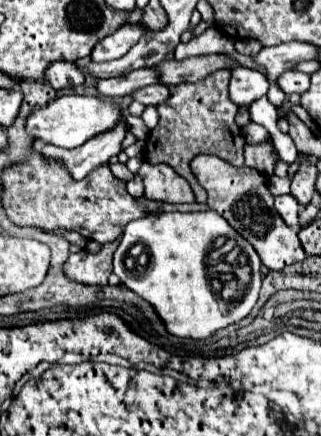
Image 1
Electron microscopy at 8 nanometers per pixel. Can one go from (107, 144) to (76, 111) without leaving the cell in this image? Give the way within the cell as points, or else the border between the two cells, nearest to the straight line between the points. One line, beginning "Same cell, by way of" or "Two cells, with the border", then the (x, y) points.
Two cells, with the border (54, 145), (55, 147), (62, 147), (68, 150), (76, 149), (89, 139), (95, 138), (97, 135), (106, 134), (107, 131), (116, 130), (121, 125)

